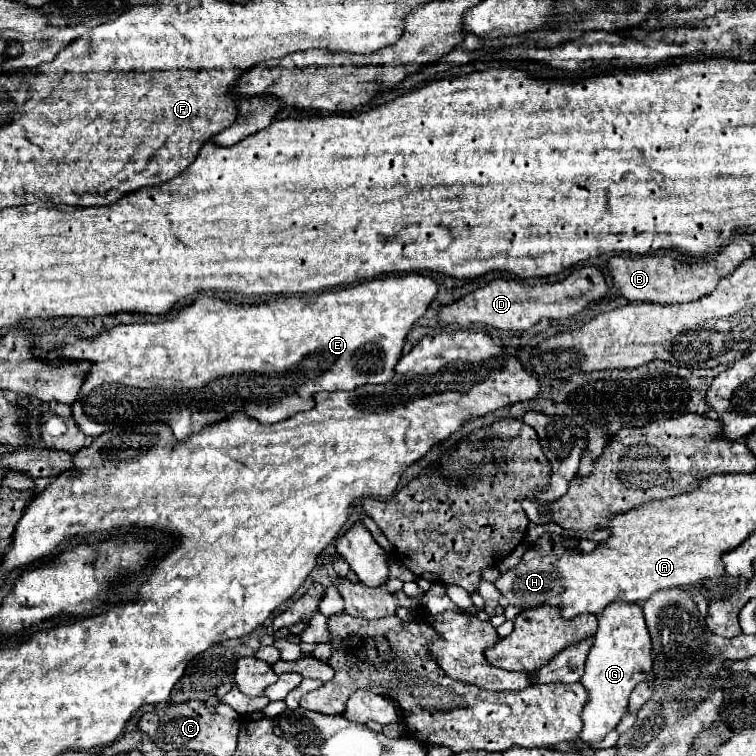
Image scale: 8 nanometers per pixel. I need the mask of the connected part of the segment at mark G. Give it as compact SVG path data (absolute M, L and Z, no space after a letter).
M623 601L607 605L607 609L599 615L599 629L593 637L591 651L585 661L585 673L581 677L589 699L583 707L583 729L577 735L577 741L587 745L599 743L619 725L621 717L627 713L631 691L647 679L651 673L651 663L651 637L645 625L643 609L637 603Z

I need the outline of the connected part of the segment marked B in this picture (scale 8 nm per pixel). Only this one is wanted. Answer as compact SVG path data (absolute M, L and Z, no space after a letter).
M745 239L731 241L729 245L721 249L721 253L711 263L685 263L669 255L611 257L607 261L607 271L619 295L625 297L627 301L647 301L647 303L659 303L659 305L687 303L711 293L721 277L729 275L733 267L737 267L743 259L753 255L753 249L755 247Z

